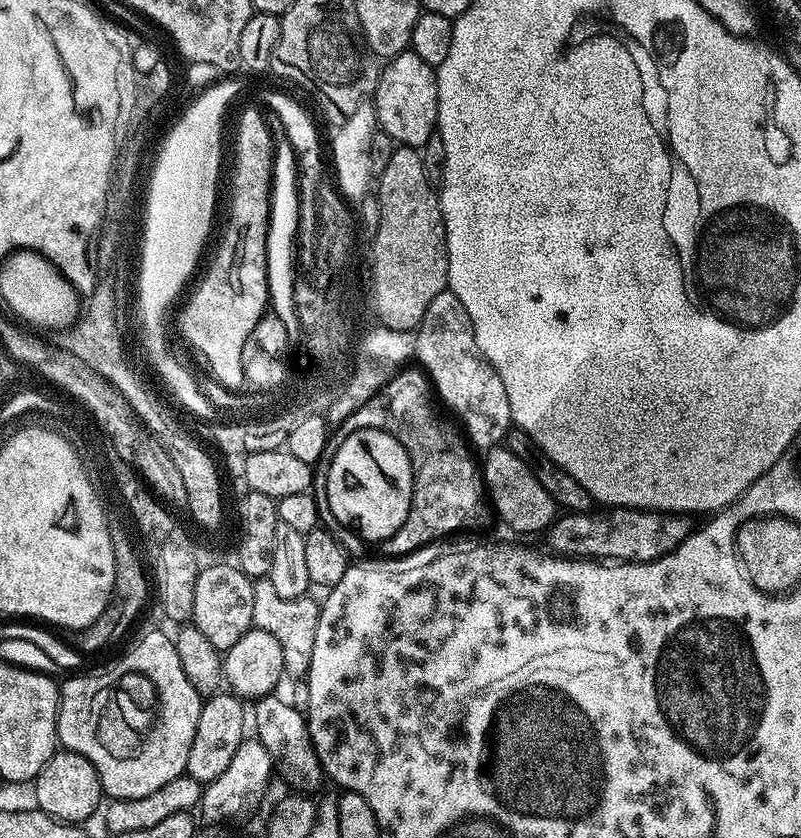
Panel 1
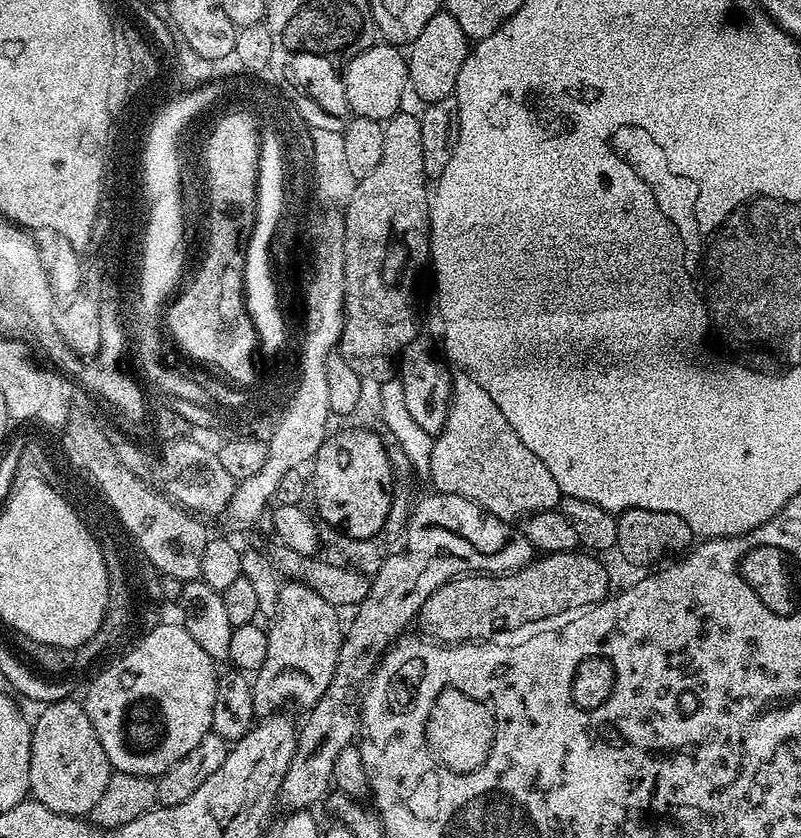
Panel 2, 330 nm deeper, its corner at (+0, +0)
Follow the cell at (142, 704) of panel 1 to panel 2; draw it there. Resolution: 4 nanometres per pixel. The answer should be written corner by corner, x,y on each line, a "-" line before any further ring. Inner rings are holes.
179,623
160,624
152,628
121,660
104,668
92,680
88,693
82,696
82,703
90,722
94,726
94,734
98,734
98,742
102,742
102,750
106,750
106,758
113,769
126,774
159,777
174,762
178,762
202,738
212,730
214,714
214,694
216,693
217,665
190,638
190,634

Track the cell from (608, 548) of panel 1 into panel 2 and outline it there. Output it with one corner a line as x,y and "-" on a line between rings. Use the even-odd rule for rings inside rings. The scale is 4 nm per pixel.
584,550
549,552
517,572
457,576
426,598
420,607
419,631
442,644
467,644
491,637
488,636
491,632
503,628
520,628
523,624
583,610
610,595
608,572
600,560
603,559

